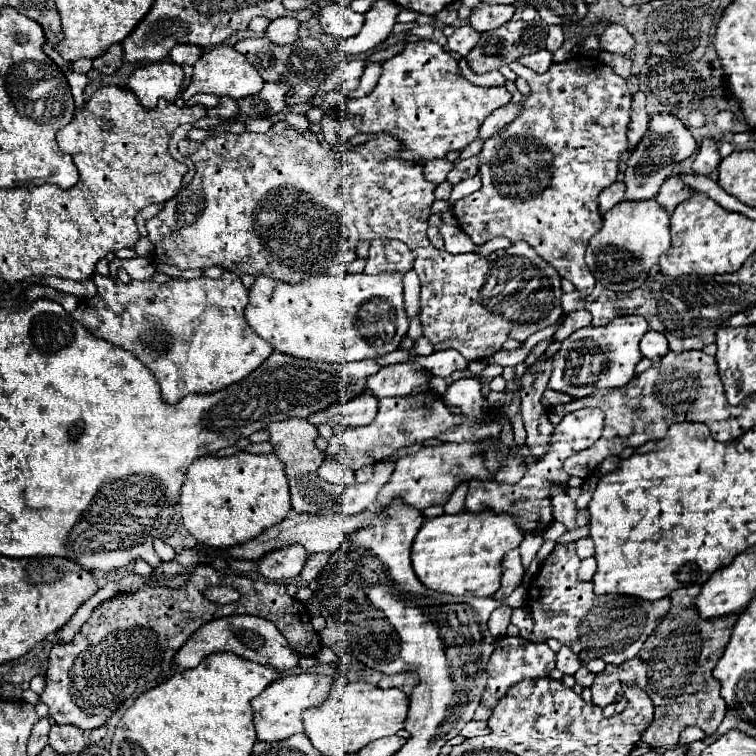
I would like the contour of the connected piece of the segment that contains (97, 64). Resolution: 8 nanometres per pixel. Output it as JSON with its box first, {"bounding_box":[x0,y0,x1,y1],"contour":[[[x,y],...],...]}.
{"bounding_box":[94,44,122,70],"contour":[[[112,44],[102,56],[94,58],[94,68],[96,70],[118,70],[122,66],[122,46],[120,44]]]}

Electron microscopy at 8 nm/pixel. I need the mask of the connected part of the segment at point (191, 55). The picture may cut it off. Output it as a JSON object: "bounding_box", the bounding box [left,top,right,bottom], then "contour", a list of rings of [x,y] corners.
{"bounding_box":[170,44,202,64],"contour":[[[178,44],[170,50],[170,60],[176,64],[196,64],[196,60],[200,58],[202,48],[198,46],[190,46],[190,44]]]}

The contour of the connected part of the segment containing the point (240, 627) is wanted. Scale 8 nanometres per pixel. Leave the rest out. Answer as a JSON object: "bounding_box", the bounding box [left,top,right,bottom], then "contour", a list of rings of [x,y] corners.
{"bounding_box":[174,616,300,670],"contour":[[[226,616],[226,618],[216,618],[208,622],[196,634],[192,634],[190,640],[174,656],[174,662],[182,668],[196,668],[208,654],[214,654],[214,652],[232,652],[236,656],[242,656],[244,660],[250,660],[262,666],[272,666],[278,670],[296,668],[300,658],[300,654],[296,654],[290,648],[286,638],[270,620],[260,616]]]}

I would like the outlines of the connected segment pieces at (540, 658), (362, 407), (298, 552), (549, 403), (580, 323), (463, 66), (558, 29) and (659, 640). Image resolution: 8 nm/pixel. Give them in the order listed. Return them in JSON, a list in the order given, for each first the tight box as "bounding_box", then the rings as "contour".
[{"bounding_box":[482,636,554,708],"contour":[[[502,636],[496,642],[496,652],[492,652],[486,672],[490,674],[486,690],[482,694],[482,704],[494,708],[496,702],[520,680],[524,678],[542,678],[548,676],[550,670],[554,668],[554,652],[544,644],[544,642],[532,642],[532,640],[524,640],[524,638],[510,638],[510,636]]]},{"bounding_box":[308,390,378,426],"contour":[[[368,390],[360,392],[348,402],[334,404],[330,408],[324,408],[320,412],[314,412],[308,416],[308,422],[318,426],[318,424],[342,424],[342,426],[366,426],[374,420],[378,412],[378,398],[370,394]]]},{"bounding_box":[256,544,308,580],"contour":[[[290,544],[286,548],[272,550],[256,560],[258,574],[262,574],[268,580],[290,580],[296,578],[308,558],[308,552],[300,544]]]},{"bounding_box":[541,388,573,408],"contour":[[[549,388],[546,389],[541,398],[541,402],[545,408],[553,408],[559,404],[566,404],[573,400],[571,396]]]},{"bounding_box":[554,310,592,342],"contour":[[[576,310],[564,316],[564,322],[560,324],[560,328],[554,334],[554,342],[562,342],[564,338],[568,338],[574,330],[580,330],[584,326],[590,326],[592,316],[586,310]]]},{"bounding_box":[460,58,506,88],"contour":[[[462,58],[460,60],[460,70],[462,70],[462,76],[466,80],[470,80],[472,84],[476,86],[484,86],[484,88],[490,88],[490,86],[504,86],[506,78],[500,74],[500,72],[486,72],[486,74],[474,74],[468,66],[468,62]]]},{"bounding_box":[546,24,564,52],"contour":[[[558,24],[550,26],[548,38],[546,38],[546,48],[548,48],[550,52],[554,52],[554,50],[558,50],[558,48],[562,46],[562,42],[564,42],[564,32],[562,32],[562,26],[558,26]]]},{"bounding_box":[590,586,738,750],"contour":[[[700,586],[674,590],[674,594],[670,594],[672,606],[666,618],[656,626],[654,634],[646,638],[642,650],[620,666],[608,664],[594,676],[594,684],[590,688],[592,702],[606,706],[614,702],[616,694],[626,684],[642,686],[654,702],[654,722],[642,734],[642,742],[652,748],[666,750],[678,744],[680,732],[690,724],[700,726],[706,734],[714,734],[726,714],[726,702],[720,696],[720,682],[712,676],[712,668],[714,662],[718,662],[720,654],[726,650],[738,616],[724,614],[704,620],[694,606],[698,594]]]}]

